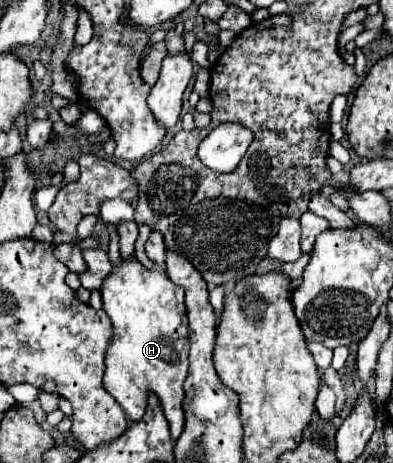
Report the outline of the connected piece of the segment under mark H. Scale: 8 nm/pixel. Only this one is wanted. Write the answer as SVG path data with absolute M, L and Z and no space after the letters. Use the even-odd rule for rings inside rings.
M136 257L122 259L100 285L102 309L112 321L112 339L106 347L104 389L126 411L130 421L140 421L148 393L154 391L177 441L184 427L182 383L188 375L188 319L182 313L184 289L174 285L158 267L144 267ZM172 305L178 305L172 309Z

